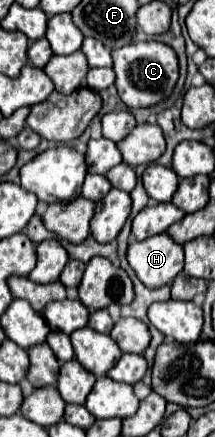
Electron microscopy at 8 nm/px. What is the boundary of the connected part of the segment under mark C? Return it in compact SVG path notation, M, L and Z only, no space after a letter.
M158 41L130 43L112 51L116 89L128 107L152 107L166 99L178 81L178 59L172 47Z

